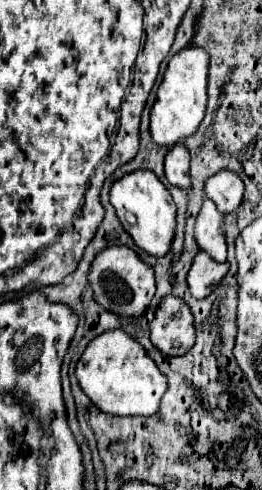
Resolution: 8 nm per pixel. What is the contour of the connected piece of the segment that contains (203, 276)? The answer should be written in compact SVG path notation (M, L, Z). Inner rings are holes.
M199 252L193 260L193 266L187 274L189 290L195 298L205 298L213 292L213 288L227 276L229 262L215 262L207 252Z

